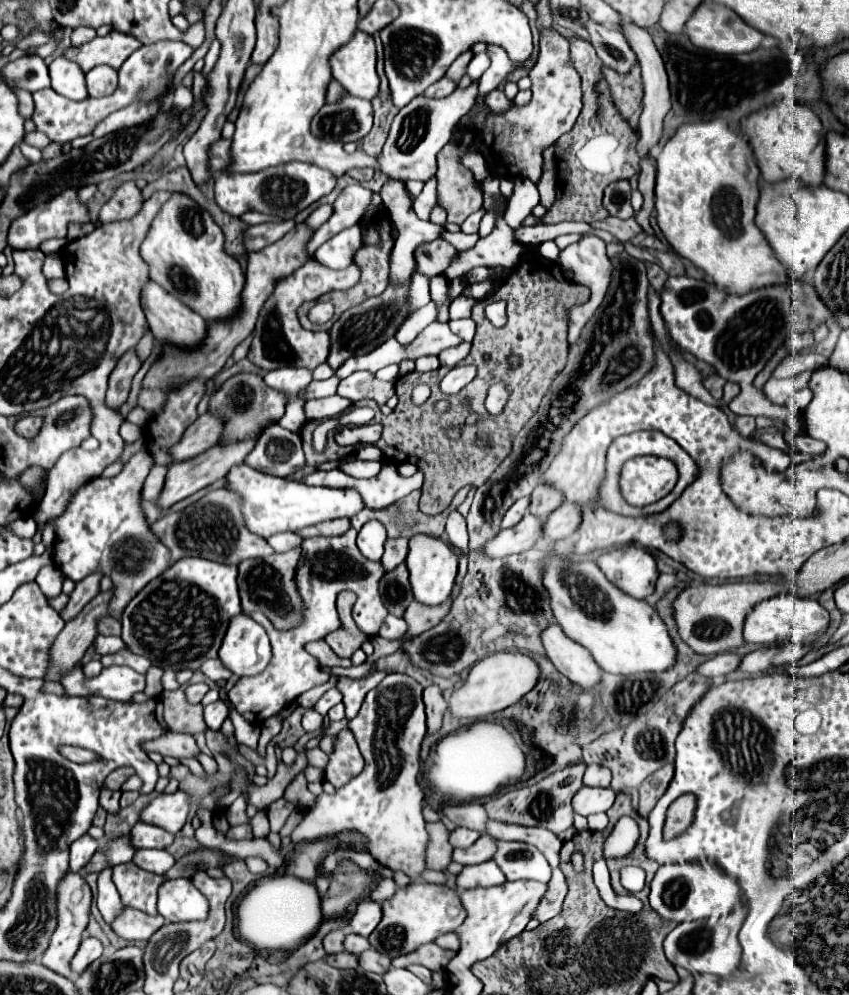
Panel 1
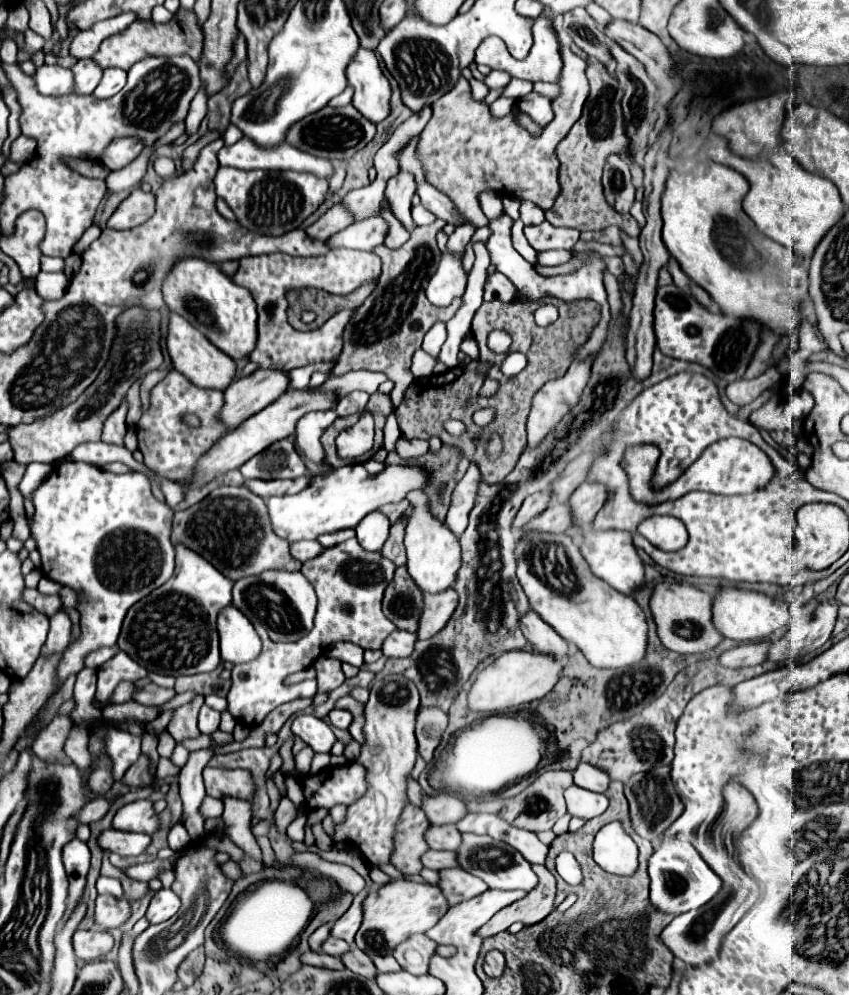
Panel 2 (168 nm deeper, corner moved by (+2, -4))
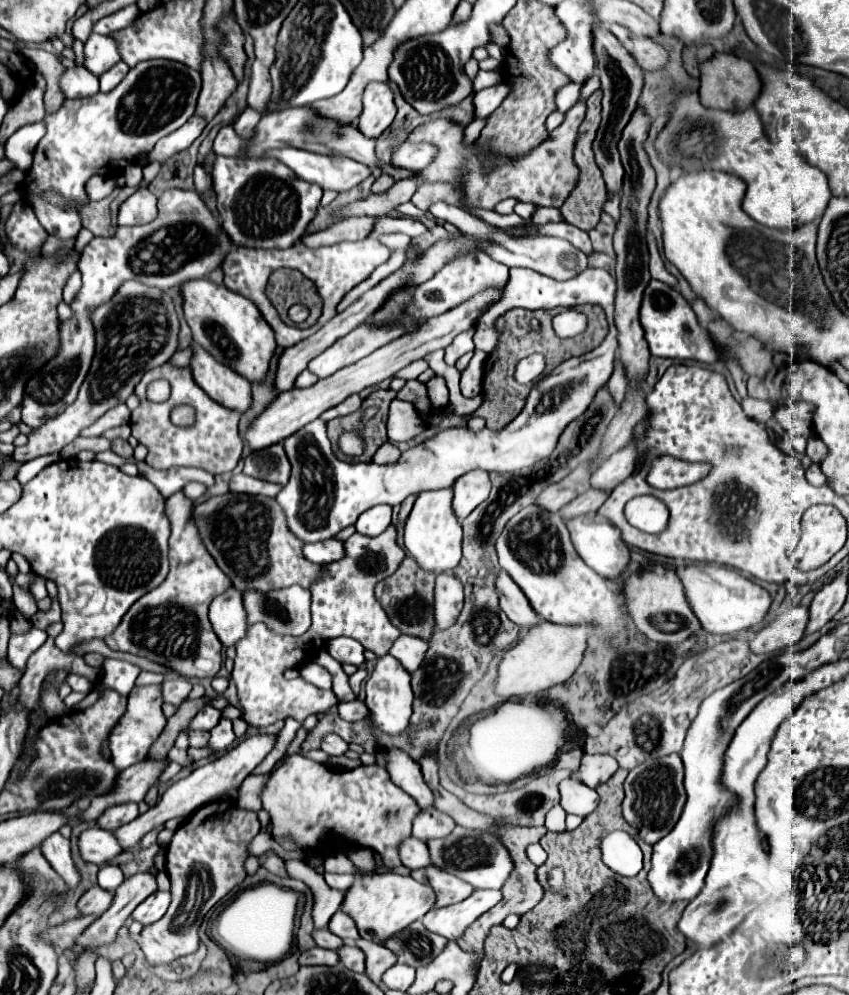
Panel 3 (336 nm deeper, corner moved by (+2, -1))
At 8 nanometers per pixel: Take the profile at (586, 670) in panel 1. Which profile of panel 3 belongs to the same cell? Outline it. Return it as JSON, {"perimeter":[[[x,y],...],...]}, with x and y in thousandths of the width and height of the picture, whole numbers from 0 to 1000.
{"perimeter":[[[592,573],[583,581],[583,593],[585,593],[585,599],[588,599],[590,613],[609,629],[614,629],[614,631],[621,633],[621,631],[630,629],[633,625],[637,625],[637,621],[623,609],[623,603],[618,601],[618,597],[614,597],[611,589],[607,589],[607,585]]]}

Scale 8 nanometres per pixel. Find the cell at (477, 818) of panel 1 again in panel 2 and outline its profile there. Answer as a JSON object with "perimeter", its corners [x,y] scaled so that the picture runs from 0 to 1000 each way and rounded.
{"perimeter":[[[517,797],[512,801],[501,799],[498,815],[508,829],[527,829],[527,827],[536,829],[538,825],[543,825],[543,821],[548,821],[552,817],[548,807],[541,801],[527,799],[527,797]]]}

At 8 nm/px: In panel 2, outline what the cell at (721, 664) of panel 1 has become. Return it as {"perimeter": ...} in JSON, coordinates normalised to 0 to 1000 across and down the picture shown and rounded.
{"perimeter":[[[882,646],[882,648],[870,648],[866,652],[854,654],[845,666],[856,672],[870,672],[870,670],[887,670],[892,666],[901,664],[906,646]]]}

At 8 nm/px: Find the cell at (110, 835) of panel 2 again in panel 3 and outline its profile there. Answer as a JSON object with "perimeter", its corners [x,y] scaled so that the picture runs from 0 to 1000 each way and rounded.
{"perimeter":[[[117,830],[98,834],[91,844],[91,850],[93,850],[95,862],[100,866],[107,866],[114,870],[119,870],[119,868],[128,866],[131,862],[135,862],[138,858],[143,858],[135,838],[128,834],[121,834]]]}

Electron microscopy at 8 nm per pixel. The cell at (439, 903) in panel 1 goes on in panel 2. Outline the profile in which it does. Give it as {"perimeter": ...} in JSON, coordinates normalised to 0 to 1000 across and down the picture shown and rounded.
{"perimeter":[[[482,883],[461,885],[446,893],[439,893],[435,902],[430,904],[428,914],[428,930],[420,936],[418,948],[425,956],[432,960],[461,960],[463,954],[482,944],[489,938],[503,938],[508,930],[515,930],[515,924],[519,924],[529,916],[529,908],[524,906],[524,899],[515,889],[505,887],[489,887]]]}

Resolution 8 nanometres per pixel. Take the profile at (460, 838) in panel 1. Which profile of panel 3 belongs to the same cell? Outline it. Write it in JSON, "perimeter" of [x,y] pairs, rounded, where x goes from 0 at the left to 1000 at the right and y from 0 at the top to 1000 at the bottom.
{"perimeter":[[[505,810],[505,814],[496,812],[496,816],[486,824],[486,840],[501,846],[508,842],[522,842],[531,838],[534,832],[536,832],[534,822],[529,822],[529,818],[510,810]]]}

